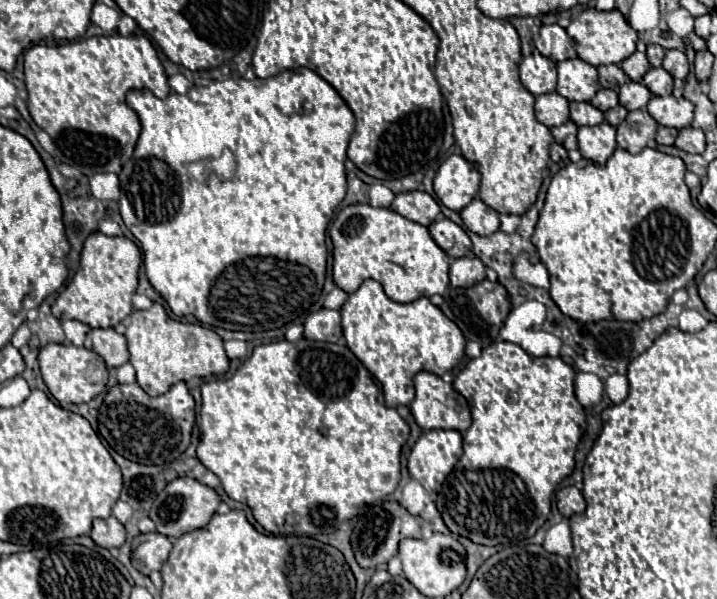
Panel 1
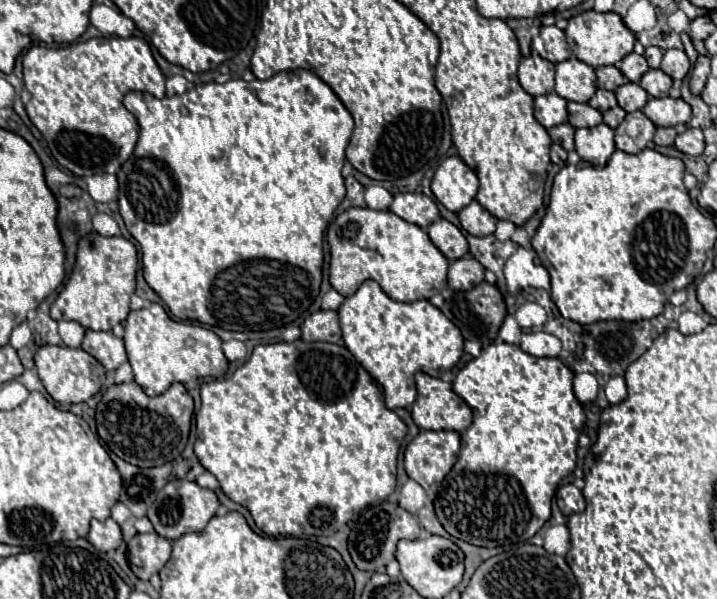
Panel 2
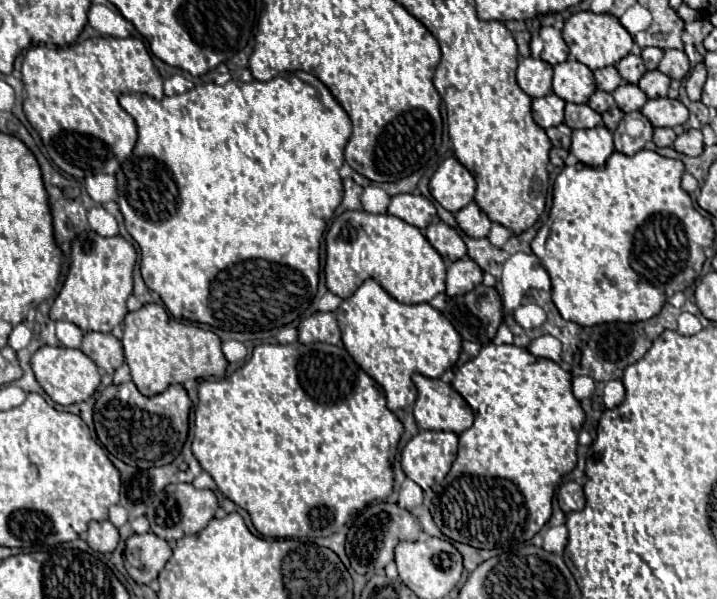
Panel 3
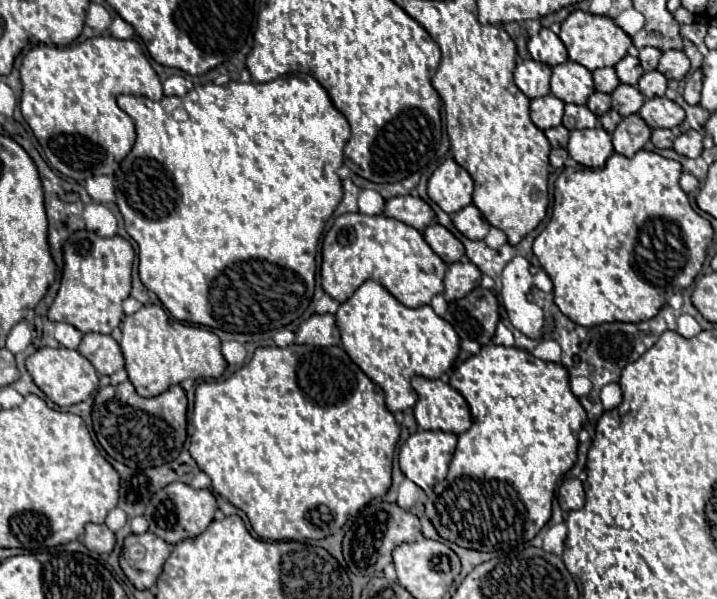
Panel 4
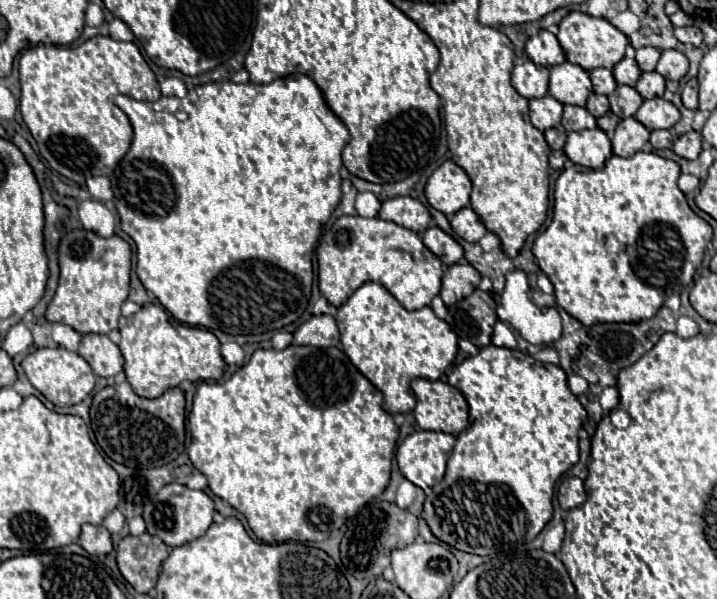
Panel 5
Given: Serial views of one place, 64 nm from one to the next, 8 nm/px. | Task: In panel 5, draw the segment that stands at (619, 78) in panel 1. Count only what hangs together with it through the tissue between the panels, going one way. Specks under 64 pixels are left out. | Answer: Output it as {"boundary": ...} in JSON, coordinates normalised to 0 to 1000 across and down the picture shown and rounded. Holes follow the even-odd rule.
{"boundary":[[[831,114],[823,120],[823,134],[826,134],[826,144],[828,144],[828,154],[831,157],[854,157],[862,144],[854,117],[848,114]]]}

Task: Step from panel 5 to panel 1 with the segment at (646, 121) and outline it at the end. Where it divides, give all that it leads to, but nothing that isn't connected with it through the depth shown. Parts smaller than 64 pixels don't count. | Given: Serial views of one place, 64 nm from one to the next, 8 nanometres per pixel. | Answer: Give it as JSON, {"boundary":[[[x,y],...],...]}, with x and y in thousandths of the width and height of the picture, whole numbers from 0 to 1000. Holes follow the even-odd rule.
{"boundary":[[[912,160],[901,180],[921,210],[957,214],[965,207],[968,197],[968,174],[957,164]]]}

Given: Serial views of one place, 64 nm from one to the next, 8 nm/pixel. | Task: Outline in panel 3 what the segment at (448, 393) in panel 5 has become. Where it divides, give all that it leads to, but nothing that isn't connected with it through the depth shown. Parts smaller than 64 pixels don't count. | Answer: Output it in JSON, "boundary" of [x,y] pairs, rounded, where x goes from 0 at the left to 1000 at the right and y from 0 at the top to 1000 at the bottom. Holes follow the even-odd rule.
{"boundary":[[[577,624],[575,638],[583,648],[577,698],[589,718],[630,718],[636,725],[658,711],[661,691],[653,671],[616,634]]]}

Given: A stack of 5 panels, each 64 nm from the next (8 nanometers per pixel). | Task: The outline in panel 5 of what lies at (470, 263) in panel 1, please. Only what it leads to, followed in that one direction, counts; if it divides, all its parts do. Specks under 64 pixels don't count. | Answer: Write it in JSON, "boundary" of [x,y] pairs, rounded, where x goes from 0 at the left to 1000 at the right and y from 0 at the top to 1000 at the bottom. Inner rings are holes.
{"boundary":[[[639,437],[625,444],[625,451],[619,454],[616,464],[616,484],[614,494],[619,501],[622,511],[630,511],[633,504],[656,494],[667,474],[669,474],[669,457],[661,444],[656,444],[653,437]]]}

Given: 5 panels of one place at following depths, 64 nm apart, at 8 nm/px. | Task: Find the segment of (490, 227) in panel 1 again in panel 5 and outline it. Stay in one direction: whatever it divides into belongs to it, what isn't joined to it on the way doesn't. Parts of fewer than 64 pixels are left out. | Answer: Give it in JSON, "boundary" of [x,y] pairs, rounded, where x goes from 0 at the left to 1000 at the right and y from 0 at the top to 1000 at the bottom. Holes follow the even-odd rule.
{"boundary":[[[650,344],[644,351],[639,351],[633,361],[628,361],[628,374],[633,381],[633,387],[647,397],[650,404],[667,404],[681,384],[672,374],[672,367],[667,364],[667,357]]]}

